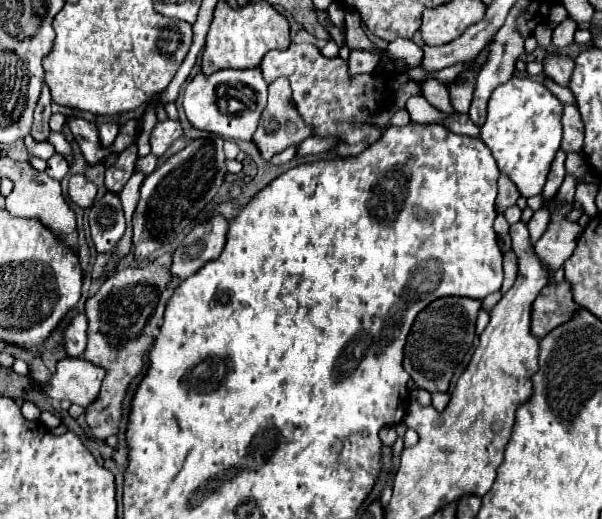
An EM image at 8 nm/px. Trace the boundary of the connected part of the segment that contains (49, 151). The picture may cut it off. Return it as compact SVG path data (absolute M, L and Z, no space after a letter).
M25 137L25 145L27 145L27 149L29 149L33 155L37 155L37 157L41 157L41 159L45 159L45 161L55 153L53 145L47 143L47 141L37 143L37 141L33 141L31 137Z

